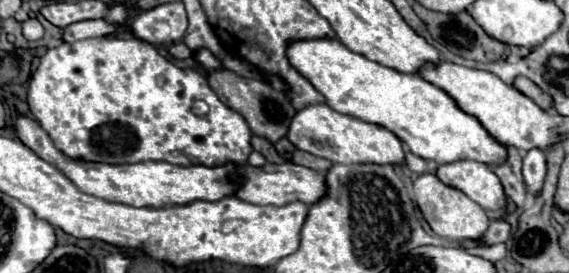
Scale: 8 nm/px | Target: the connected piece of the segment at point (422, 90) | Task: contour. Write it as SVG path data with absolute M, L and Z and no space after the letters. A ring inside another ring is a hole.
M336 38L292 40L286 46L286 58L336 112L390 130L412 154L424 160L434 160L438 164L464 158L484 164L500 164L506 160L506 148L494 142L474 116L462 112L446 92L418 74L404 74L372 62L348 50Z

